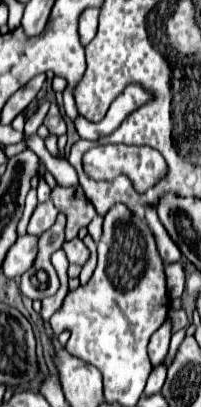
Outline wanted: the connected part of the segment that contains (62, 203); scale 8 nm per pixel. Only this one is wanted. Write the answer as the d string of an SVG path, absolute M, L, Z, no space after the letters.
M58 186L52 192L54 206L66 214L68 224L66 224L66 240L72 240L82 226L88 226L88 222L94 218L96 210L94 206L86 200L84 192L80 186L74 188L62 188Z

